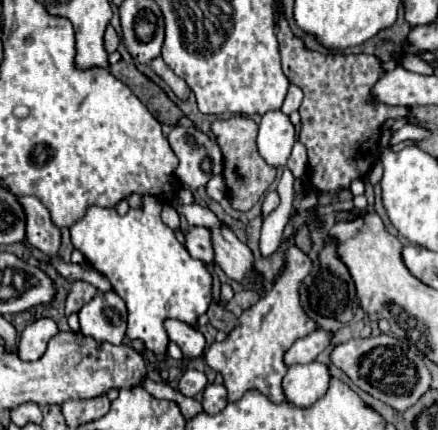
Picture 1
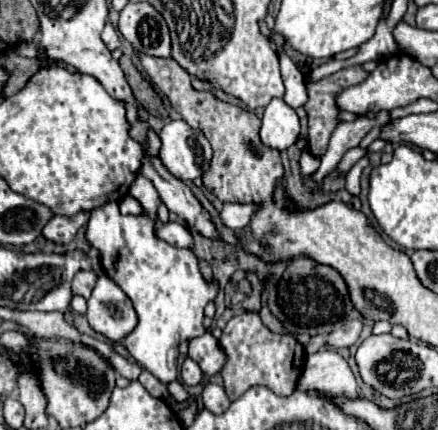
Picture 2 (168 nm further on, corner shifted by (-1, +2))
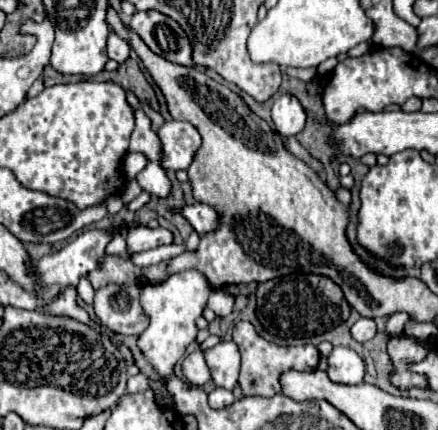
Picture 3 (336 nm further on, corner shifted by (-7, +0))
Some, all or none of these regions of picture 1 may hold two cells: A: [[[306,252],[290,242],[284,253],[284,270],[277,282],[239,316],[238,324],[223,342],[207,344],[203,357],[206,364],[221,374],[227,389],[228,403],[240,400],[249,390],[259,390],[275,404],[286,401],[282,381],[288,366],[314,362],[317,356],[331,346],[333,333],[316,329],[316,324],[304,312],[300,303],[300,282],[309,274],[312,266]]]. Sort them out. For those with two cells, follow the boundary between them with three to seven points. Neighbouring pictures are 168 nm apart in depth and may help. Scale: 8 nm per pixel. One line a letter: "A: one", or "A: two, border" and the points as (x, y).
A: two, border (316, 329), (313, 329), (307, 335), (299, 337), (286, 350), (283, 361), (287, 366)

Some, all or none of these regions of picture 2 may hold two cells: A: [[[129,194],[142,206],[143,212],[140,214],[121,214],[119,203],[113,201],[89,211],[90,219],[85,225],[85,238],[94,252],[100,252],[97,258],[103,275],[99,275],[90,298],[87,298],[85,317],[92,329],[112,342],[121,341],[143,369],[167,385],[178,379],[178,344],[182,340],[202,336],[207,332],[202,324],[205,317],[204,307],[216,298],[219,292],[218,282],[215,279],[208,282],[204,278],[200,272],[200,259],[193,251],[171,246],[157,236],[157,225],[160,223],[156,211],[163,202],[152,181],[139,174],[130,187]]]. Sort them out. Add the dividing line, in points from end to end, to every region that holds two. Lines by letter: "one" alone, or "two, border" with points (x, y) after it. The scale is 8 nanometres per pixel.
A: two, border (103, 275), (107, 275), (123, 291), (136, 315), (135, 325), (121, 341)

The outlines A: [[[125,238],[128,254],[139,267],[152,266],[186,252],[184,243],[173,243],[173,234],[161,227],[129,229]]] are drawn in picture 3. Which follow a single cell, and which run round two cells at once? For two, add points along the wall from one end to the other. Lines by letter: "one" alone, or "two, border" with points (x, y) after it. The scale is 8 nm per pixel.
A: two, border (172, 243), (157, 245), (153, 248), (136, 252), (131, 256)

